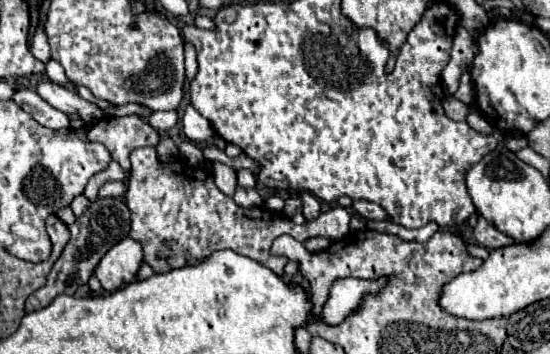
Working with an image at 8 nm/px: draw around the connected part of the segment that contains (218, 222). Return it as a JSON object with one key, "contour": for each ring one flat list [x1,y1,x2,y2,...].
{"contour":[[154,146,132,150,130,162,132,168,124,194,130,208,130,238,142,244,144,262,156,274,166,274,174,268,184,268,186,264,194,266,200,260,210,258,216,250,232,248,282,276,288,259,270,254,270,246,278,236,288,234,298,242,304,242,314,236,342,240,348,234,350,214,342,206,336,206,330,212,320,214,314,222,306,222,302,226,294,224,286,216,280,216,278,212,264,208,256,208,256,214,248,212,246,216,244,208,236,206,230,196,216,188,212,172,204,166,188,166,186,172,186,164,180,164,178,160,168,164,162,162]]}

